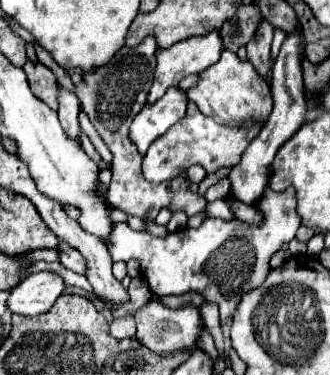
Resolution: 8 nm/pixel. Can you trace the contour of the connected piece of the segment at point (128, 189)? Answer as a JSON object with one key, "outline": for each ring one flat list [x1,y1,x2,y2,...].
{"outline":[[150,35,146,37,136,49,132,51,118,51,116,57,106,65,100,67,94,75,84,75,84,83,76,85,76,95,80,99,82,109,88,113,90,121,98,129,104,143,110,147,112,159,112,183,108,185,108,201,112,207,122,209,128,215,136,217,150,217,154,219,160,209,170,211,184,211,188,217,204,211,206,199,194,191,190,191,190,181,186,171,182,175,170,179,168,183,150,183,142,175,142,155,130,143,130,123,134,115,142,111,148,91,154,81,154,67,156,67,156,39]]}

